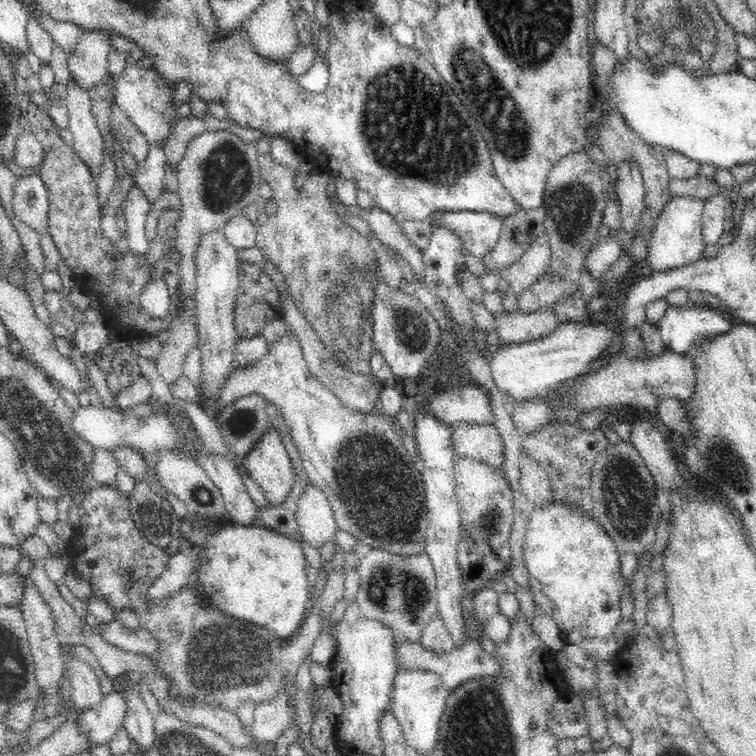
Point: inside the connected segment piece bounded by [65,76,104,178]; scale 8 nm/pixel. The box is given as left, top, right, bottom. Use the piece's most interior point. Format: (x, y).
(87, 142)

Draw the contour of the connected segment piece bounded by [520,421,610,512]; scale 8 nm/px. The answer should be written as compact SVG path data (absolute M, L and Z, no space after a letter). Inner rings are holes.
M577 421L564 423L558 422L552 425L544 425L544 428L533 432L520 440L520 450L529 454L549 474L549 480L557 492L553 494L554 501L577 501L582 508L593 510L593 496L591 491L591 476L595 460L601 452L604 452L608 440L602 428L584 430Z

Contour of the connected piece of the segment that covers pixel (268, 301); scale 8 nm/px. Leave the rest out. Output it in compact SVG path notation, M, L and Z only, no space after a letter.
M242 261L240 292L235 312L239 340L254 338L271 320L283 318L282 296L274 282L256 264Z

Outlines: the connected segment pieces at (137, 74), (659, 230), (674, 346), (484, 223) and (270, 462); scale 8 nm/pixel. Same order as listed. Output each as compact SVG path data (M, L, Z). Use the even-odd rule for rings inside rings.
M137 63L127 64L124 72L118 76L110 75L112 83L112 93L116 104L139 129L148 140L150 146L156 142L164 143L171 136L173 128L172 120L181 118L178 111L174 112L172 107L173 92L166 83L162 82L163 77L159 76L158 69L145 69ZM176 113L176 115L174 115Z
M674 197L656 216L652 234L648 240L648 254L646 262L650 271L666 272L666 270L676 270L688 264L696 264L704 260L704 248L706 244L703 241L701 216L703 215L704 201L691 197Z
M705 306L668 308L657 327L665 347L674 353L686 352L698 337L712 337L729 332L737 320Z
M436 211L431 220L435 220L440 226L451 228L456 234L463 238L463 248L470 254L482 259L492 250L500 238L502 232L503 219L492 212L470 212L470 211Z
M269 426L266 432L258 439L254 445L254 450L250 454L244 454L243 467L247 474L259 484L267 499L267 506L278 506L286 500L286 496L292 490L292 484L295 481L295 468L292 467L292 461L286 446L282 443L281 432L274 426Z

